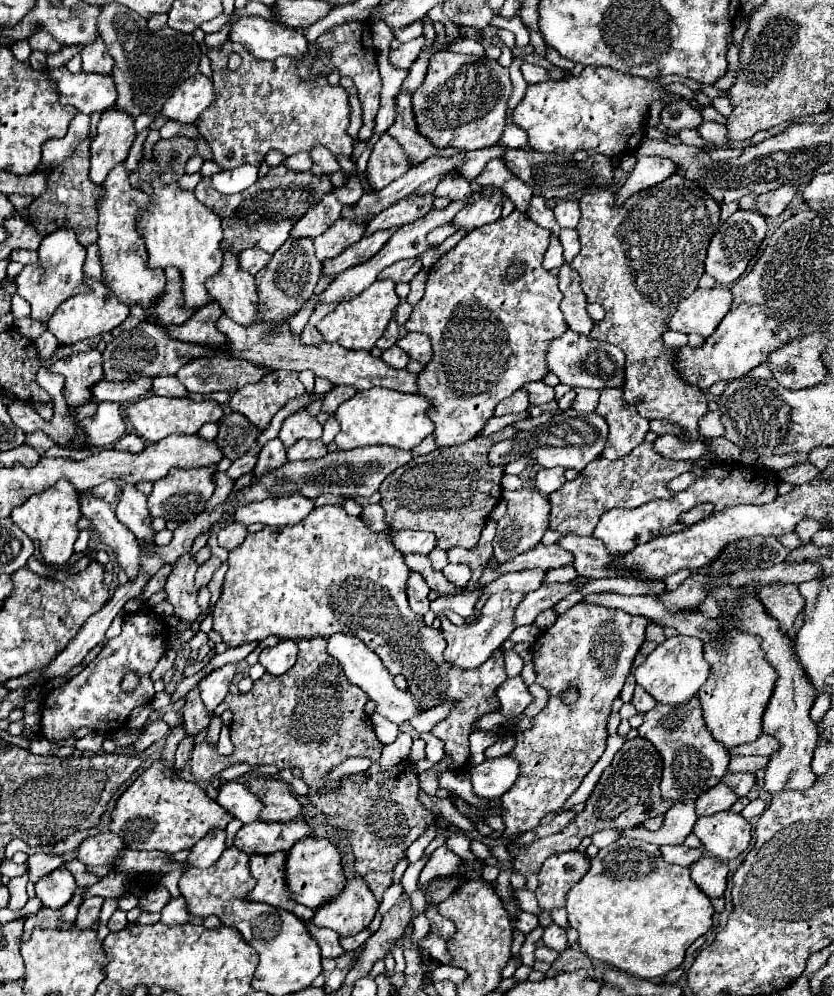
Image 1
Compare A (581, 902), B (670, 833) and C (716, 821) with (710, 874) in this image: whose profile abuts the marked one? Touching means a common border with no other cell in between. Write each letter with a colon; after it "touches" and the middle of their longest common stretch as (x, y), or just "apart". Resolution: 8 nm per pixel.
A: touches (697, 885)
B: apart
C: touches (718, 858)

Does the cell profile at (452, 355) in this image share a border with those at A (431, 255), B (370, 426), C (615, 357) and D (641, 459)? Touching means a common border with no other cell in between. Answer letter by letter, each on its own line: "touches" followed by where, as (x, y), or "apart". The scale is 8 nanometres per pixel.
A: touches (446, 252)
B: touches (427, 409)
C: touches (547, 347)
D: apart

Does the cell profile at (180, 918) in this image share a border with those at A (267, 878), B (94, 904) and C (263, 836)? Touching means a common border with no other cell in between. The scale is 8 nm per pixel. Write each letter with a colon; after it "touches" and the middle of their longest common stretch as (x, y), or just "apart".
A: apart
B: apart
C: apart

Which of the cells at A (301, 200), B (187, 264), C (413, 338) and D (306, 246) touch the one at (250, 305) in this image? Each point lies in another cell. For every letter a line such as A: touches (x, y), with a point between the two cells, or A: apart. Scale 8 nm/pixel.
A: touches (231, 252)
B: touches (212, 277)
C: apart
D: touches (258, 299)

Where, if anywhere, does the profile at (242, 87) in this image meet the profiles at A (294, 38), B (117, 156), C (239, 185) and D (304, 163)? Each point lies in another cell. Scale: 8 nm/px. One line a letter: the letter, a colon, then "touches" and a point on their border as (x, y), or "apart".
A: touches (257, 57)
B: apart
C: touches (240, 166)
D: touches (296, 153)

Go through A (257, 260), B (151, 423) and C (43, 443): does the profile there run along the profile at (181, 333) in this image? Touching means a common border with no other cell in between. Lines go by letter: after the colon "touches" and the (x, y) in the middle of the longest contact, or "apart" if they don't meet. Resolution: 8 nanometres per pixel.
A: apart
B: apart
C: apart

